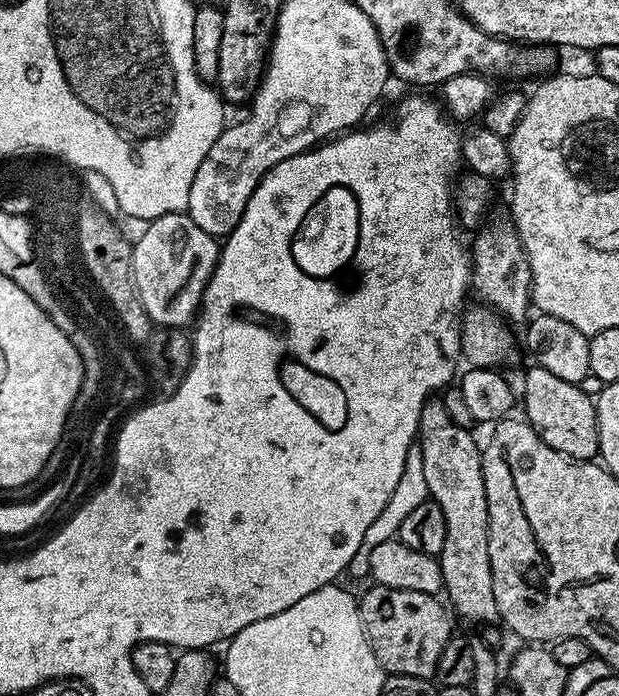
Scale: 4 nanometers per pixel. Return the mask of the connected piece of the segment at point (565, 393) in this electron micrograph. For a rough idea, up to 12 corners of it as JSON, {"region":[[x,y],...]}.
{"region":[[539,366],[523,419],[555,452],[597,459],[596,402]]}

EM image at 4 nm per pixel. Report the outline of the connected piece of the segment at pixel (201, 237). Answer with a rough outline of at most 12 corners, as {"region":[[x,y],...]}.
{"region":[[187,212],[143,225],[132,282],[153,325],[191,325],[220,257]]}

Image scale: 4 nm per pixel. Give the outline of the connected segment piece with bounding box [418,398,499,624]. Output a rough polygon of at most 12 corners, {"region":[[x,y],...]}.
{"region":[[424,405],[418,447],[446,518],[439,554],[455,615],[499,621],[482,448]]}

